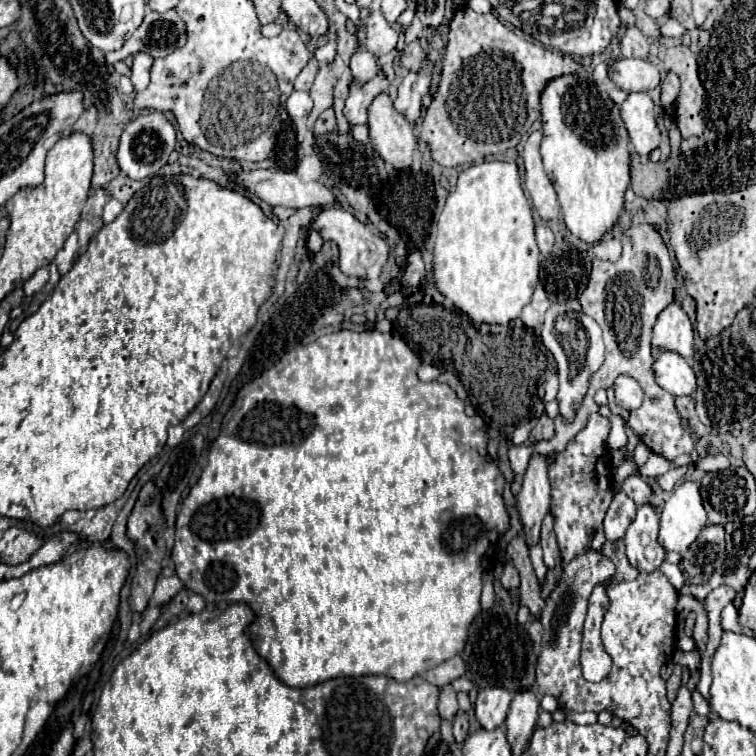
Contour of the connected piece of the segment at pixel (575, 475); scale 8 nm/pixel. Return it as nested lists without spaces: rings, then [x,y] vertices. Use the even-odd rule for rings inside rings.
[[[591,414],[585,428],[569,440],[567,448],[555,454],[555,460],[547,458],[549,482],[551,482],[551,514],[557,534],[557,544],[561,550],[563,562],[573,560],[583,550],[587,550],[593,534],[603,528],[603,516],[607,504],[615,494],[611,480],[611,466],[607,458],[607,436],[611,422],[601,414]],[[581,510],[581,512],[575,512]]]

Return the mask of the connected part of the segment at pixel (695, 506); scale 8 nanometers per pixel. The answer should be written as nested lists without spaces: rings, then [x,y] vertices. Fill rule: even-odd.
[[[683,482],[679,484],[667,506],[661,510],[661,530],[659,530],[659,544],[667,552],[685,552],[703,526],[707,524],[707,514],[701,502],[699,484],[697,482]]]

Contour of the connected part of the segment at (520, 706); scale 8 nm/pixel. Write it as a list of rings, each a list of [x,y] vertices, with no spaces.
[[[521,688],[515,692],[505,728],[507,728],[507,740],[513,748],[513,754],[525,752],[529,746],[529,738],[535,730],[535,722],[539,716],[539,698],[531,688]]]

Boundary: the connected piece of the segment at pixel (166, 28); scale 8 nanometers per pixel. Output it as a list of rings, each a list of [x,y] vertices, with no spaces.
[[[167,10],[163,14],[147,12],[143,24],[133,32],[133,36],[123,44],[123,48],[117,52],[107,52],[105,60],[109,64],[115,64],[117,60],[125,60],[135,52],[147,52],[153,58],[167,56],[167,52],[181,48],[183,40],[185,40],[183,22],[179,20],[175,10]]]

